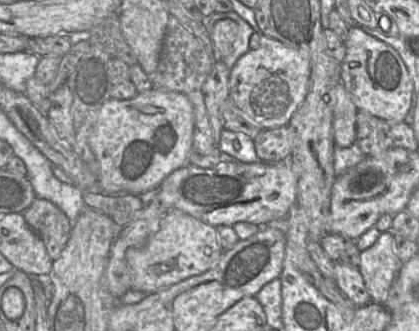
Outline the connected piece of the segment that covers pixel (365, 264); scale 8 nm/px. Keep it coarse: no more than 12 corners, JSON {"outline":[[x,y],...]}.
{"outline":[[392,231],[360,252],[371,303],[384,304],[402,265]]}

